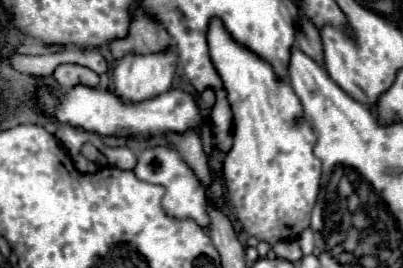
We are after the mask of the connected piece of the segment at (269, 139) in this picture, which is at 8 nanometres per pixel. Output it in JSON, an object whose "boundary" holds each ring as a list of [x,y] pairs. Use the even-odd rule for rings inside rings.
{"boundary":[[[212,18],[210,22],[208,46],[212,62],[224,82],[228,102],[234,112],[234,146],[224,158],[222,174],[226,196],[236,214],[236,220],[242,224],[242,230],[248,236],[256,236],[258,240],[264,240],[270,246],[274,246],[280,240],[298,238],[310,226],[310,212],[318,196],[322,174],[322,162],[312,152],[316,144],[312,124],[306,120],[302,104],[290,88],[290,84],[286,80],[278,80],[268,62],[264,62],[244,46],[236,44],[228,36],[218,18]]]}

